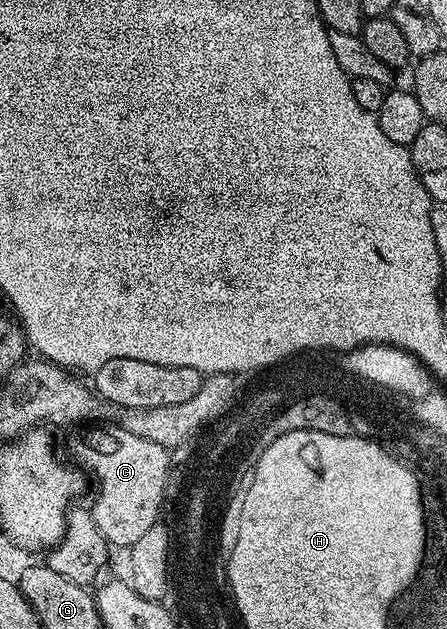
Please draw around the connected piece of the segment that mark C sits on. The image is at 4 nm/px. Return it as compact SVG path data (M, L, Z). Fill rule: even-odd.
M92 425L84 435L84 444L80 447L79 466L96 482L96 500L90 503L92 519L102 533L105 543L110 545L112 527L120 527L120 511L154 511L162 509L164 502L164 486L168 483L169 448L154 445L154 441L145 441L142 437L134 437L124 427L115 425Z

